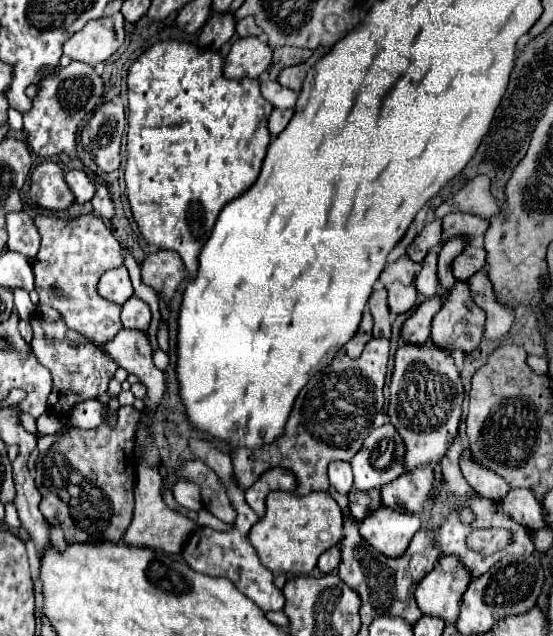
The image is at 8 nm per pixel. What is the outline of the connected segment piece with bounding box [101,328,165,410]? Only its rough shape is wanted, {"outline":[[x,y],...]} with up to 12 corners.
{"outline":[[123,328],[101,346],[121,368],[147,386],[145,404],[155,410],[163,372],[153,364],[145,332]]}

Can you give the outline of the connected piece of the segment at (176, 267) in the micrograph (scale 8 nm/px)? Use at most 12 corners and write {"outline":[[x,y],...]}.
{"outline":[[157,250],[143,260],[147,286],[171,300],[185,278],[177,252]]}

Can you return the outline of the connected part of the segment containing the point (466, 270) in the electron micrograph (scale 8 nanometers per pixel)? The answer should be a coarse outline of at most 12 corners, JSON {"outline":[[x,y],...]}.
{"outline":[[467,248],[453,260],[457,280],[485,266],[485,248]]}

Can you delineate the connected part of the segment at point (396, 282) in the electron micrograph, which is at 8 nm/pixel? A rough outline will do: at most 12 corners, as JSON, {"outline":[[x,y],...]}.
{"outline":[[409,256],[385,266],[381,282],[395,314],[415,306],[421,264]]}

